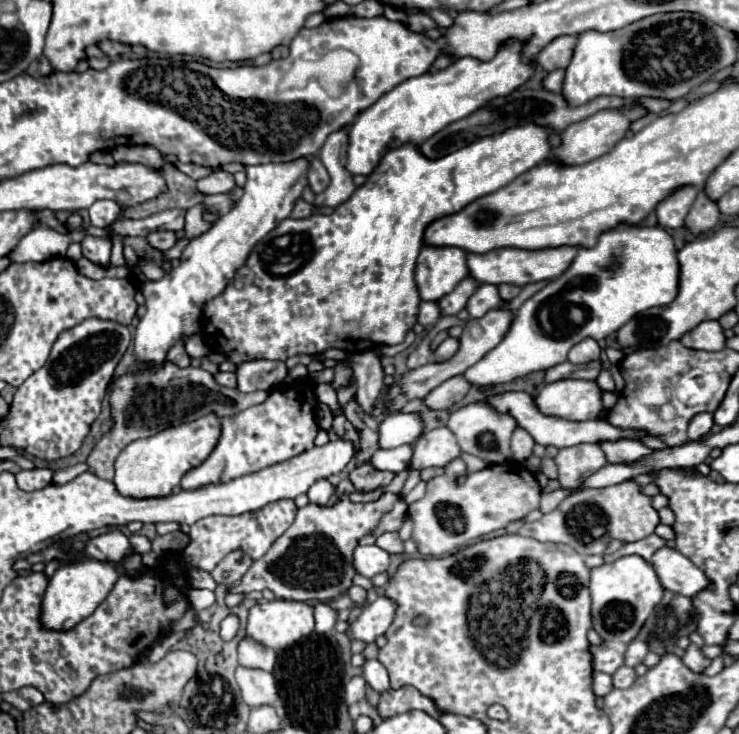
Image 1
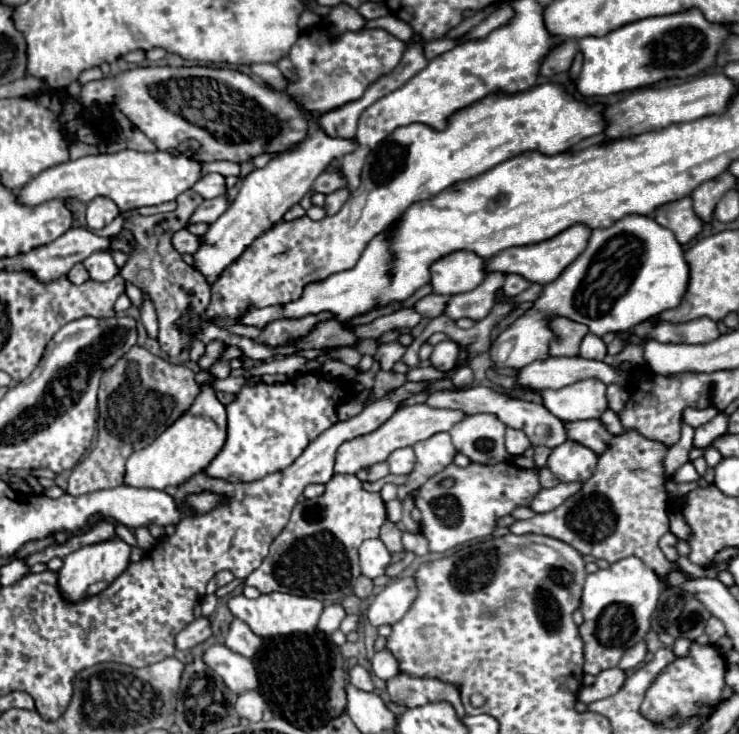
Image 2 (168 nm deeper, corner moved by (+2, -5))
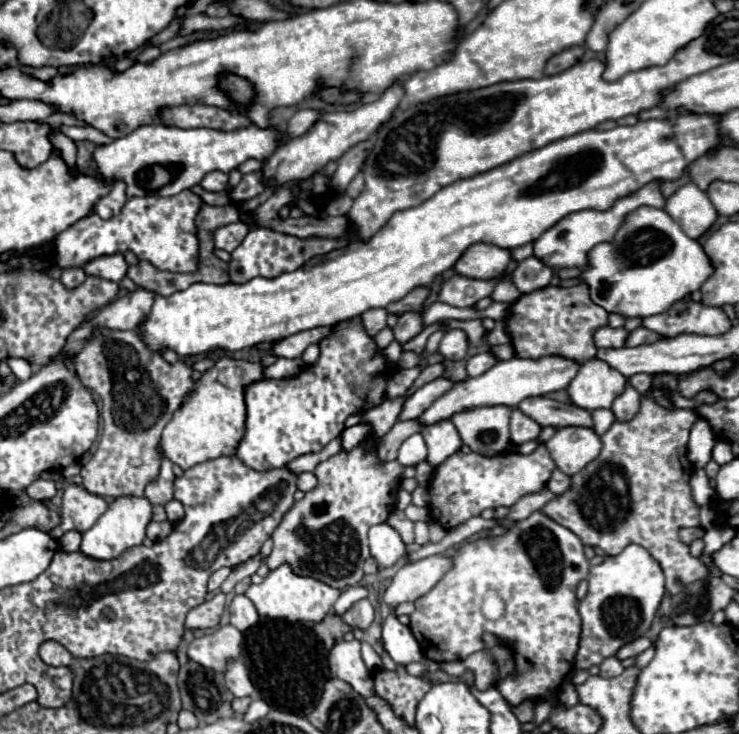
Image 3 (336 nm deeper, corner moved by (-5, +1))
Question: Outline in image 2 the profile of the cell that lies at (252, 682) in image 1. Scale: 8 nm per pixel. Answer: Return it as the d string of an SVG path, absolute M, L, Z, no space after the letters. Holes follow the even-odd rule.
M225 645L209 647L203 659L237 695L241 695L243 691L255 691L259 687L259 675L255 675L253 663L243 655L227 649Z

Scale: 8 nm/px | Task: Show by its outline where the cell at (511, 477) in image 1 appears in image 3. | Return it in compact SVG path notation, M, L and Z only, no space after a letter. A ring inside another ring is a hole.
M540 443L530 455L522 455L516 451L500 453L498 457L482 457L480 453L454 453L448 457L438 469L428 485L430 491L430 515L444 529L452 529L470 517L480 515L484 509L496 509L500 505L512 507L520 497L538 493L546 487L554 461L544 443Z

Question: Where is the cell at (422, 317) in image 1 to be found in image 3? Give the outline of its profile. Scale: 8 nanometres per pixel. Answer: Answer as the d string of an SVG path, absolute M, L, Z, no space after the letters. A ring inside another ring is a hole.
M318 327L318 329L310 329L310 331L302 331L302 333L290 335L290 337L282 339L282 341L278 341L272 347L272 353L278 355L278 357L288 357L288 359L300 357L308 345L324 339L330 333L330 329L332 327Z

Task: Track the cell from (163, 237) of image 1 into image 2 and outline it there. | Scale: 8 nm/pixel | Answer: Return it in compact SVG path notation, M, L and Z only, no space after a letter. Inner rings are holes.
M181 229L181 231L173 233L171 243L179 253L195 253L199 247L199 237L191 235L187 229Z

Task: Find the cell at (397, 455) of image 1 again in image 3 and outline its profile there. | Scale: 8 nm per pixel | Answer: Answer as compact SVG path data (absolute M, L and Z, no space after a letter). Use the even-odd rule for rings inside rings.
M414 433L402 443L402 447L398 451L398 461L402 465L418 465L420 461L426 461L426 455L428 455L428 451L426 451L426 443L424 443L422 435Z

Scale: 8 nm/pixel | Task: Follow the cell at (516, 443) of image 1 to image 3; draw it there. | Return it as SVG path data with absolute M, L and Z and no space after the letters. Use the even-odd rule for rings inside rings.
M520 409L512 411L512 417L510 417L510 441L514 445L538 439L540 431L542 431L542 427L536 421L532 421L530 417L526 417Z

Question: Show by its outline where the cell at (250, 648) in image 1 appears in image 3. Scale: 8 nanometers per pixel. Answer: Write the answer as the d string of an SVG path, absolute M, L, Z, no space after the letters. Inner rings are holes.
M236 595L228 607L228 613L230 613L230 623L240 631L246 631L248 627L258 623L258 613L254 609L254 603L246 595Z

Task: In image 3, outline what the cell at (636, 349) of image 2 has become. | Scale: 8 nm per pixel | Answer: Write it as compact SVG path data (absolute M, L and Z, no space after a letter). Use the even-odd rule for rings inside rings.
M640 325L638 329L634 329L634 331L630 333L626 345L628 345L628 347L638 347L638 345L654 343L654 341L660 341L660 339L662 339L662 335L658 335L658 333L654 333L654 331L650 331L650 329L646 329L646 327Z

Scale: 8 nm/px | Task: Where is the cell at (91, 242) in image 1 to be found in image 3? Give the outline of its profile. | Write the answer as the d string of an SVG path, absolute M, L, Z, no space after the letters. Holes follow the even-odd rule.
M120 253L104 255L104 257L98 257L90 263L86 263L84 271L86 271L86 275L94 275L94 277L100 277L100 279L118 283L126 275L128 263L124 261L124 257Z

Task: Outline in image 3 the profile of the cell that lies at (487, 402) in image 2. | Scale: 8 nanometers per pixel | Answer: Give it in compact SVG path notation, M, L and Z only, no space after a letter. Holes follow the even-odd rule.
M440 377L440 379L434 379L426 385L422 385L420 389L416 389L402 405L402 411L398 415L400 421L406 421L406 419L418 419L440 395L444 395L448 389L452 387L452 381L448 381L446 377Z

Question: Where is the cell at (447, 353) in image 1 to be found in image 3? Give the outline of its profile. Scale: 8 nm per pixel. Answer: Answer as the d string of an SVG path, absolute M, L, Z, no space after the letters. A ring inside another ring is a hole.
M450 329L444 333L444 339L440 341L440 349L438 349L444 359L450 361L460 361L466 357L468 353L468 337L464 331L460 329Z

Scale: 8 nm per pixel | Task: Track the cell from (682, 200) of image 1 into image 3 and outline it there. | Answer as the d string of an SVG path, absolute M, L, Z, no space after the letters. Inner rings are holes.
M694 183L680 187L666 201L666 213L692 239L698 239L700 235L704 235L718 217L708 195L702 189L698 189Z

